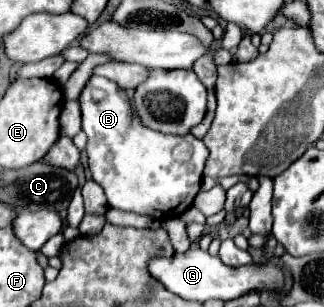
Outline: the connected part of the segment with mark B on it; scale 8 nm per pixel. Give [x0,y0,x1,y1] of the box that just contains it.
[79,76,209,220]

